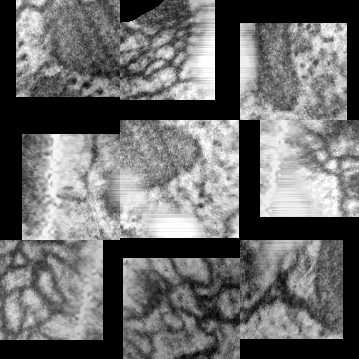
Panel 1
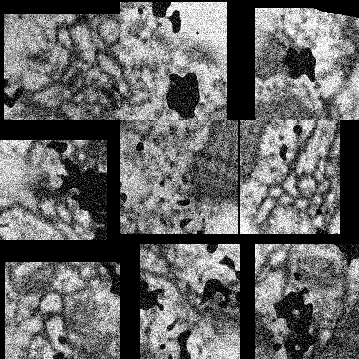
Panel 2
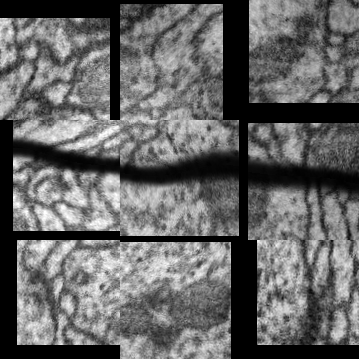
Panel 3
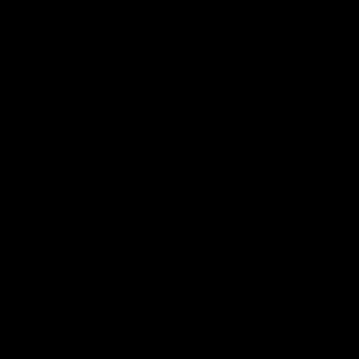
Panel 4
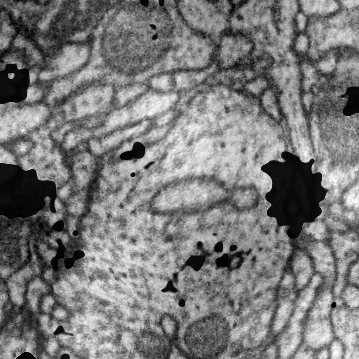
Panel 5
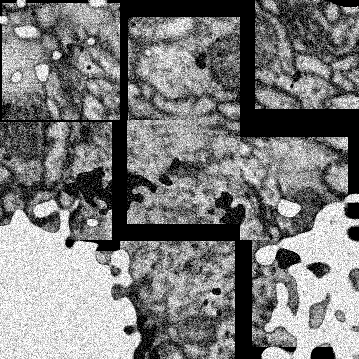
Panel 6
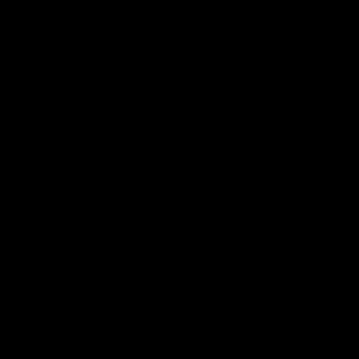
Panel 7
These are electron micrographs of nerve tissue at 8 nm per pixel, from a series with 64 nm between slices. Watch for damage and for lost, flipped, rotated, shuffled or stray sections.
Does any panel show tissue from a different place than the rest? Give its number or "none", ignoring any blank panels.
none

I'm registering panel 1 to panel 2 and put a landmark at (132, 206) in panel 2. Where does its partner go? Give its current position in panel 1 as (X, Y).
(229, 195)

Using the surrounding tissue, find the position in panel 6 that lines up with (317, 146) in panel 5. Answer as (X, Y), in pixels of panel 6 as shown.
(42, 142)

